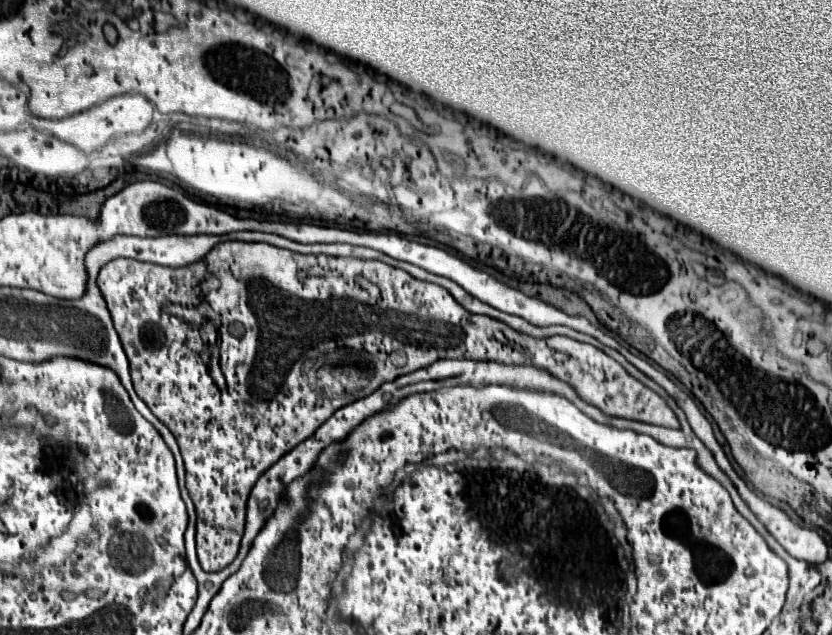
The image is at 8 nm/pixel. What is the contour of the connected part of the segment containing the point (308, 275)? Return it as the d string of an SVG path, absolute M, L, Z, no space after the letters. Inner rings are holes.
M226 241L216 245L202 261L178 269L134 259L114 259L100 269L98 287L108 303L114 327L130 361L130 377L136 395L150 407L150 411L154 411L154 415L158 415L158 419L162 419L162 423L166 423L166 427L170 427L184 457L186 489L198 515L196 551L204 571L220 571L236 559L244 531L246 499L258 477L272 463L308 439L338 407L348 405L354 399L362 399L374 393L382 383L428 367L438 359L478 359L506 365L532 365L572 385L580 399L586 399L586 403L598 407L604 415L670 429L680 427L676 415L660 395L628 375L620 363L600 349L560 335L534 339L492 317L472 315L456 303L444 287L418 281L406 271L384 265L382 261L302 255L268 243ZM208 275L214 275L220 281L220 287L204 297L222 317L220 329L210 323L204 323L200 329L192 329L182 319L164 311L164 305L168 303L196 307L202 299L200 285ZM364 283L376 285L380 295L374 299ZM206 339L220 339L220 369L226 379L226 389L216 387L208 373L208 359L202 355ZM330 345L354 345L356 351L364 351L368 355L366 367L374 369L376 377L370 379L364 391L350 393L350 397L348 393L336 393L336 405L322 405L318 391L308 385L300 367L304 355L322 355L330 351Z

